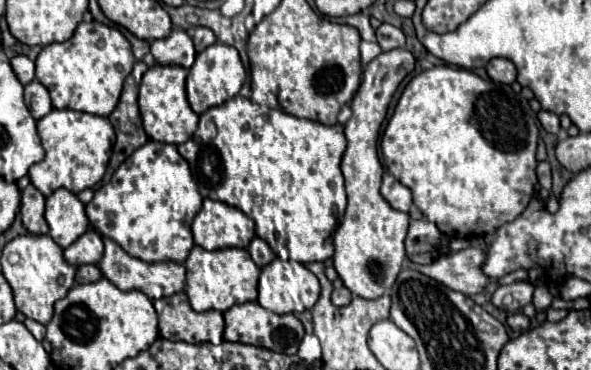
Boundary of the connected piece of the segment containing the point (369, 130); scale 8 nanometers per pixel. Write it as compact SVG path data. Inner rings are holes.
M392 49L370 61L362 73L362 83L352 99L352 117L344 125L348 139L346 153L342 157L342 173L346 179L348 207L342 223L334 233L334 269L342 283L362 299L378 299L386 295L406 259L404 239L408 233L408 213L396 211L380 193L382 165L378 161L378 131L386 117L388 105L402 83L402 79L414 71L416 57L408 49Z

